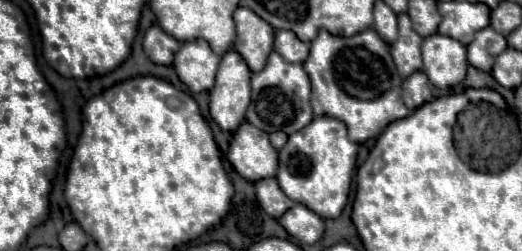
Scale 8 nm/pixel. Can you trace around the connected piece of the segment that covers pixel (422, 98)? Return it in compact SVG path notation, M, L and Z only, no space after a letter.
M414 71L410 77L404 79L404 83L402 83L402 101L410 111L418 109L418 105L422 105L430 99L432 99L430 81L422 71Z

